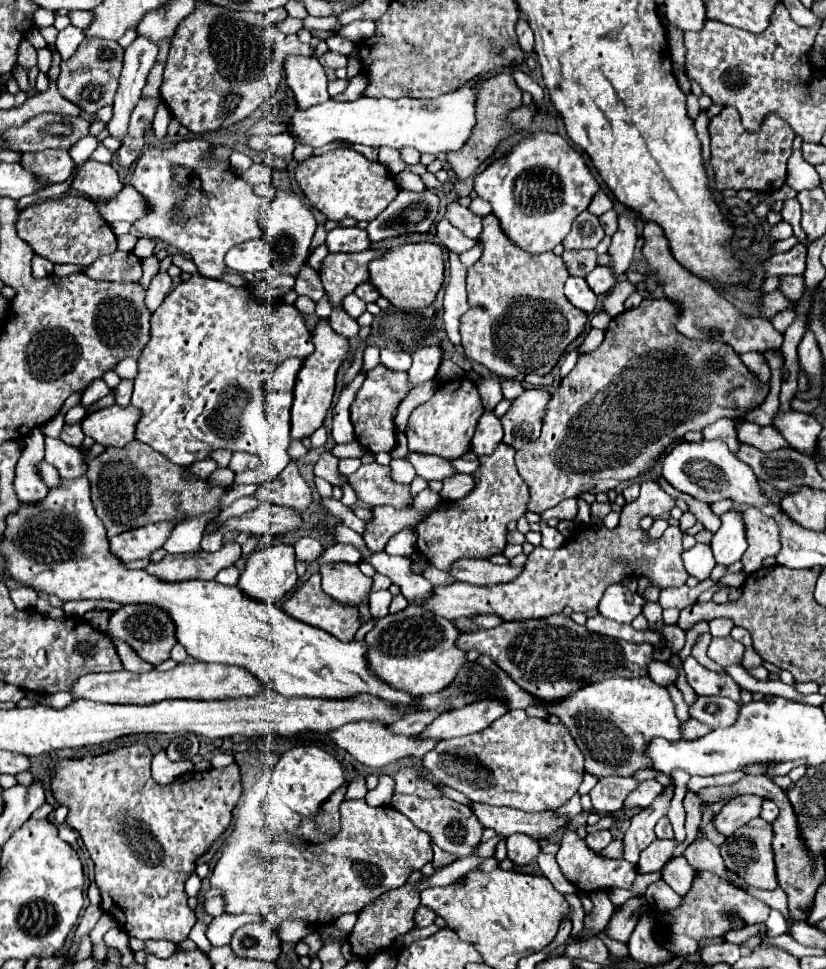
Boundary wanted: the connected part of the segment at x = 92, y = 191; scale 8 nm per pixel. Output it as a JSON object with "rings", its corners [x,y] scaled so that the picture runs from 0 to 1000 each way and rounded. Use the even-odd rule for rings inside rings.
{"rings":[[[105,164],[100,170],[91,174],[86,193],[108,201],[113,207],[127,207],[134,205],[139,199],[144,199],[149,191],[144,187],[142,176],[132,168]]]}

